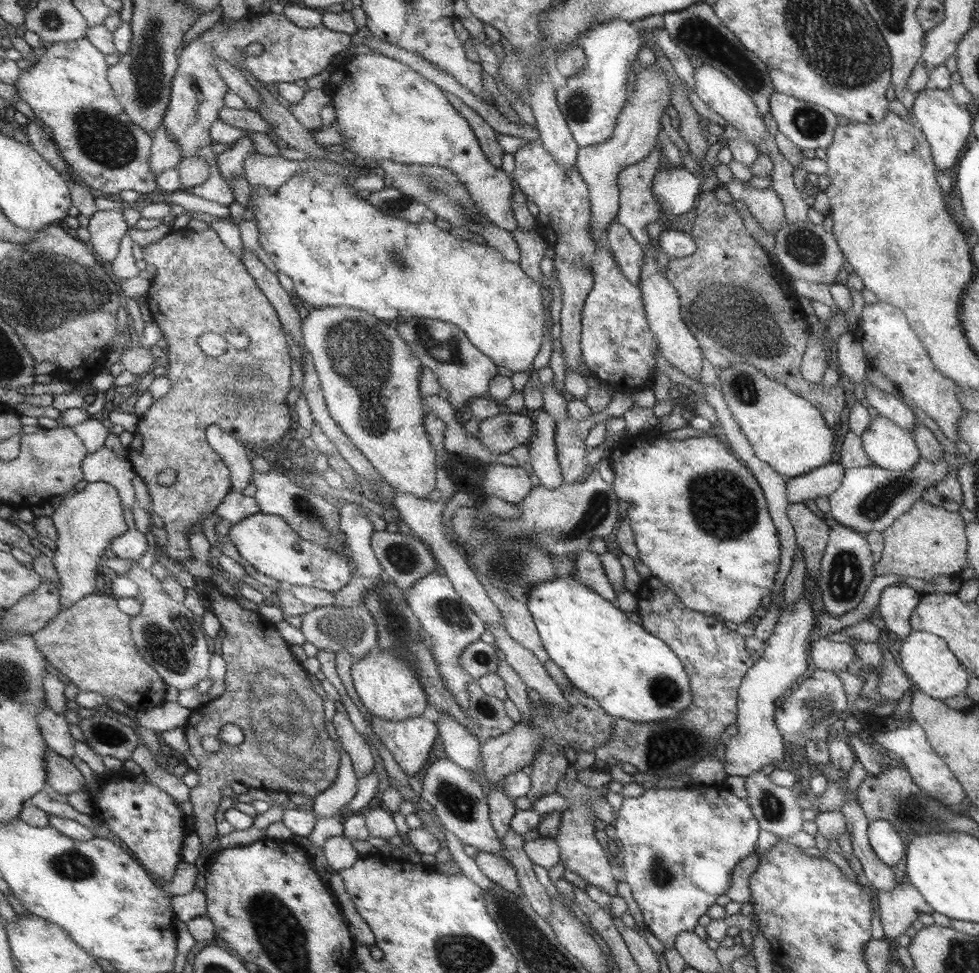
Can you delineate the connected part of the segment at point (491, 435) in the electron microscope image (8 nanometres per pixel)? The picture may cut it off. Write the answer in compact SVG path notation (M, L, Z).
M505 410L480 422L479 429L477 438L494 455L504 455L527 444L528 438L536 431L530 418Z

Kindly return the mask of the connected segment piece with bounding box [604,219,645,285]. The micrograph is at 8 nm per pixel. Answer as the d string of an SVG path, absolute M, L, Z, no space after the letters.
M617 219L610 224L604 240L625 276L639 285L642 267L645 264L645 251L642 244Z

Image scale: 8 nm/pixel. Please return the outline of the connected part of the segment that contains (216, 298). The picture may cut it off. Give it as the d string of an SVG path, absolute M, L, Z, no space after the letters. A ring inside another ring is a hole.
M180 228L177 231L171 230L165 237L163 237L159 242L148 244L148 246L143 246L143 260L147 264L152 264L156 267L156 272L154 280L151 281L150 288L146 293L146 300L151 312L153 321L160 326L162 334L164 334L164 340L168 342L168 358L169 366L165 374L168 380L171 382L170 391L159 399L155 399L150 405L149 409L139 417L139 421L134 423L133 433L134 440L129 446L130 455L129 460L136 471L136 474L142 478L144 483L146 483L149 494L152 498L152 510L162 518L164 522L164 530L168 535L168 541L166 542L166 550L168 555L176 560L186 563L186 558L193 559L192 551L190 551L190 546L188 546L188 530L192 530L196 524L200 523L200 520L204 518L204 514L212 514L218 506L225 500L225 497L229 495L231 488L231 476L229 469L226 464L220 459L220 456L212 450L208 445L206 439L206 430L208 426L218 426L221 430L224 430L227 434L230 434L236 441L239 441L247 450L247 453L266 453L267 451L273 450L286 435L286 432L290 429L292 425L292 418L290 418L290 409L288 404L286 404L286 394L290 392L290 376L292 376L292 370L290 370L290 352L292 349L289 347L289 340L286 340L286 334L284 326L281 324L281 318L277 314L277 310L273 307L273 303L265 296L262 289L257 285L257 281L254 280L253 275L249 272L249 269L245 267L244 260L242 258L232 254L228 247L223 244L218 237L218 233L212 229L204 231L192 231L189 228ZM232 324L240 330L244 330L250 338L250 345L246 350L236 350L236 348L229 348L224 355L219 357L211 357L206 355L200 346L198 345L198 338L202 336L205 332L215 332L220 334L220 332L226 332L232 328ZM166 469L172 469L176 471L176 482L172 486L160 486L157 483L157 476Z

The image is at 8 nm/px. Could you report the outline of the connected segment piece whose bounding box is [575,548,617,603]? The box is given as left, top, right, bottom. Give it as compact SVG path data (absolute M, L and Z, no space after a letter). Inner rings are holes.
M589 548L577 552L575 576L582 584L605 597L606 600L616 603L616 592L614 592L613 583L605 572L604 564L600 564L600 556L592 554Z

